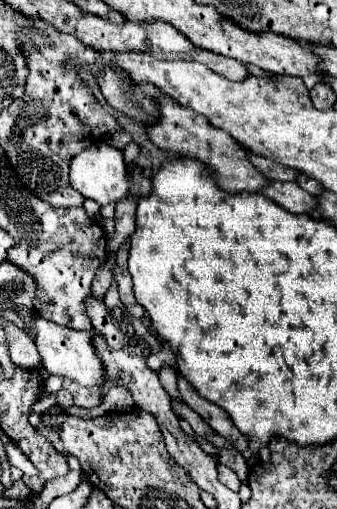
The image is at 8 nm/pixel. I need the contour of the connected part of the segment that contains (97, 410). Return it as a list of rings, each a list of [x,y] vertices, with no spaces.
[[[112,386],[105,390],[101,404],[93,409],[81,409],[75,405],[69,407],[69,413],[82,419],[91,419],[105,413],[123,413],[134,407],[130,392],[122,386]]]

